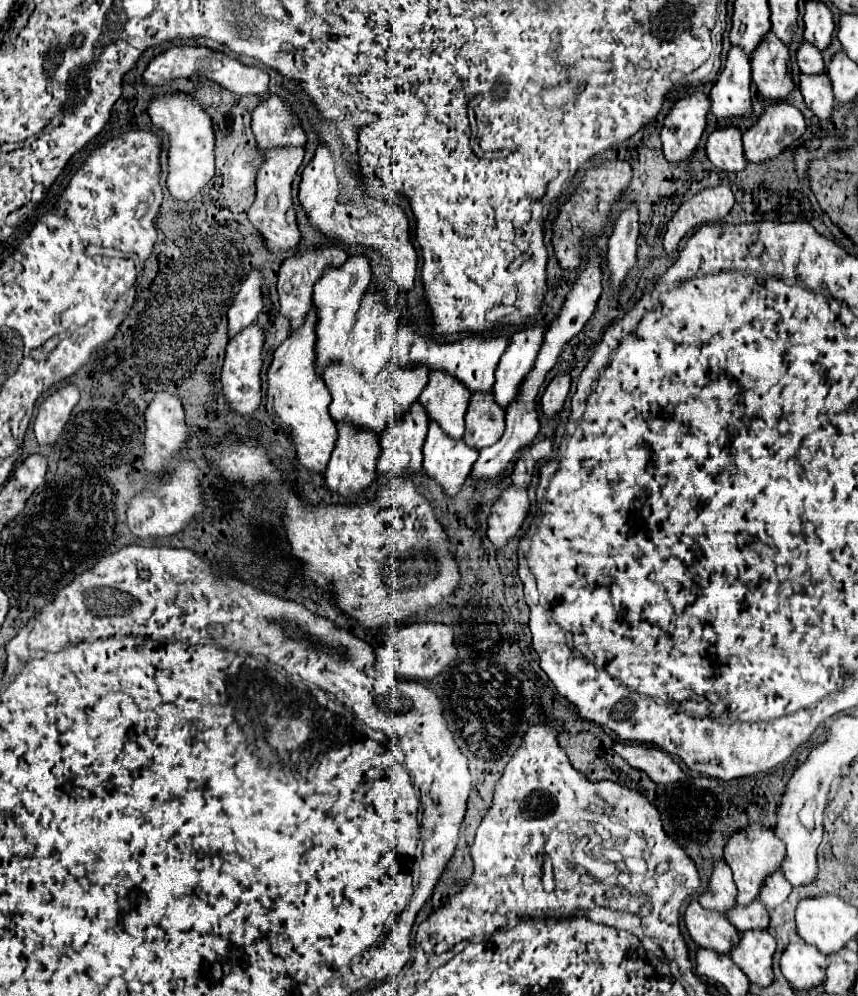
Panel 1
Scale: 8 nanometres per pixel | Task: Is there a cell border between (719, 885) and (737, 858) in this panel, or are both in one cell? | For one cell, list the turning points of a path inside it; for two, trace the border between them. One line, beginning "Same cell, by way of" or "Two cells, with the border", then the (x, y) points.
Two cells, with the border (724, 859), (728, 863), (728, 866), (732, 869), (733, 879), (738, 889), (738, 897), (736, 898), (737, 905)

